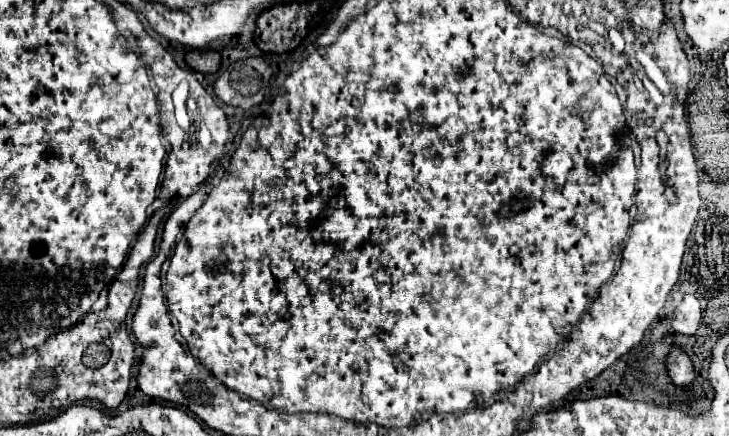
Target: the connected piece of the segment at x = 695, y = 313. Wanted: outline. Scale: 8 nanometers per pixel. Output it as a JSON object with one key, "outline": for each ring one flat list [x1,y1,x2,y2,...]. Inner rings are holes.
{"outline":[[684,295,682,303,674,311,672,327,682,335,694,335,696,329,700,327,700,319,702,319,702,311,698,299,694,295]]}

